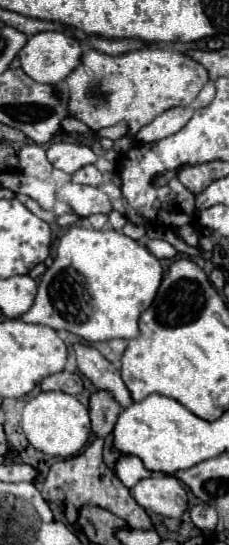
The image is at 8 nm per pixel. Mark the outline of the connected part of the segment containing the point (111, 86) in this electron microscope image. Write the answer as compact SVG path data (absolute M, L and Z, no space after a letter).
M144 47L116 57L90 49L82 55L80 67L76 67L76 71L66 79L70 111L76 119L94 131L126 121L130 125L130 135L136 135L166 109L190 105L204 83L208 83L208 71L200 63L182 53L154 47Z

